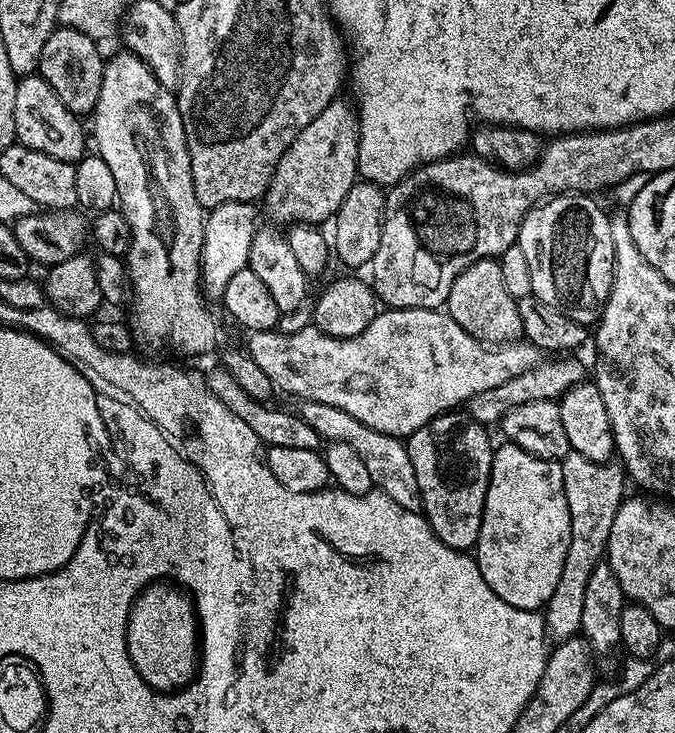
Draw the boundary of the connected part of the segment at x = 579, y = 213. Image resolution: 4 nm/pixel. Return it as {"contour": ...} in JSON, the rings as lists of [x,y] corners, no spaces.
{"contour":[[[561,194],[537,204],[535,208],[532,208],[526,214],[526,218],[520,227],[520,239],[518,241],[522,254],[526,254],[526,262],[530,262],[532,295],[537,296],[542,302],[546,302],[550,306],[562,310],[562,314],[574,318],[574,322],[585,326],[595,325],[597,321],[599,321],[602,313],[604,313],[604,303],[606,302],[606,298],[610,298],[610,286],[614,278],[614,238],[612,237],[612,221],[609,213],[607,211],[604,213],[592,200],[595,199],[588,194]]]}

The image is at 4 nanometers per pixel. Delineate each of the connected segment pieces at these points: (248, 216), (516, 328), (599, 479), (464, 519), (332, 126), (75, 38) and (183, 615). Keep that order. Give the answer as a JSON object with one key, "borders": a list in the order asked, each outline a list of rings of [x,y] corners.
{"borders":[[[[251,201],[226,202],[209,209],[205,215],[200,278],[201,287],[209,301],[221,301],[232,277],[248,267],[250,244],[258,227],[254,208]]],[[[499,259],[479,260],[458,278],[454,278],[454,286],[450,286],[450,294],[446,311],[449,316],[466,330],[476,340],[485,341],[493,346],[497,344],[510,344],[519,341],[523,337],[522,314],[518,314],[518,302],[506,290],[506,285],[502,282],[502,266]]],[[[569,451],[568,455],[560,461],[560,465],[562,466],[562,486],[566,490],[566,506],[570,506],[570,550],[566,550],[566,563],[562,566],[562,578],[558,578],[558,586],[554,586],[554,594],[542,609],[544,627],[548,629],[549,637],[556,642],[569,640],[570,637],[575,636],[580,632],[580,623],[582,622],[582,601],[586,595],[586,582],[590,582],[590,573],[594,571],[594,566],[598,566],[605,559],[608,550],[608,539],[610,538],[610,526],[614,526],[614,514],[618,514],[620,505],[623,504],[626,499],[626,491],[624,492],[626,473],[619,463],[609,462],[607,464],[599,464],[598,462],[590,462],[590,458],[582,458],[582,454]]],[[[449,410],[426,422],[426,426],[406,440],[420,491],[422,514],[439,540],[459,552],[475,549],[482,526],[494,451],[488,432],[467,411]]],[[[351,99],[331,100],[294,138],[294,142],[282,154],[274,170],[272,180],[262,197],[262,204],[268,207],[268,216],[283,226],[294,224],[323,225],[323,220],[331,221],[342,206],[342,198],[358,183],[356,163],[358,162],[358,138],[360,137],[360,117]]],[[[58,26],[46,38],[46,46],[42,46],[42,58],[38,75],[54,89],[54,94],[62,98],[62,106],[66,106],[75,116],[84,118],[86,114],[95,113],[98,94],[102,90],[102,74],[105,57],[100,57],[101,45],[90,39],[82,30]]],[[[182,583],[152,584],[149,590],[144,591],[136,600],[131,610],[131,616],[127,622],[127,650],[134,662],[134,668],[138,670],[144,681],[149,686],[160,687],[162,690],[170,690],[170,686],[181,684],[189,676],[193,676],[192,668],[192,614],[190,614],[190,594]]]]}

